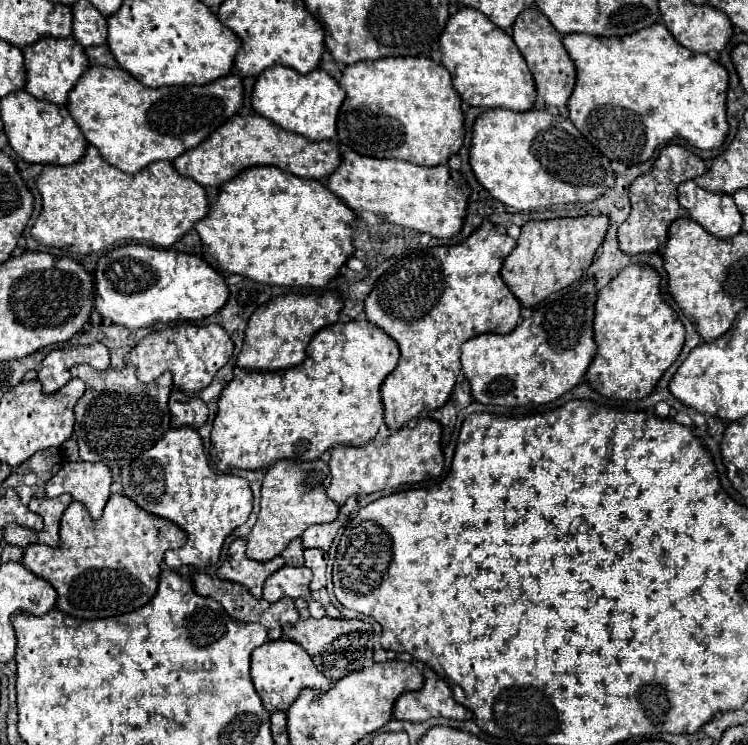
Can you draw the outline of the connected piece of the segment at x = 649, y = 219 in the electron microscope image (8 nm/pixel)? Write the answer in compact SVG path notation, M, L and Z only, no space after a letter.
M669 144L661 150L661 156L655 160L653 168L635 178L629 188L629 200L631 200L631 214L627 222L619 228L619 248L625 254L641 254L641 252L657 252L667 242L667 228L677 218L687 218L687 210L681 208L677 202L677 186L681 182L693 180L705 172L705 162L689 152L683 146Z

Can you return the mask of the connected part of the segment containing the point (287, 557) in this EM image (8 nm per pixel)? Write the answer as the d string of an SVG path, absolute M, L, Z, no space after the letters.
M293 540L285 550L283 550L283 560L287 566L303 566L303 544L301 540Z

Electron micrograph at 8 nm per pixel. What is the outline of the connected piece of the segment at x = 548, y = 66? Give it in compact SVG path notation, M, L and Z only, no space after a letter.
M527 8L523 10L513 28L511 28L511 36L515 40L515 44L519 46L525 62L529 64L529 70L533 72L535 78L535 86L537 86L537 94L545 100L547 106L557 108L557 106L565 106L573 86L575 86L575 64L569 60L569 54L563 46L561 34L553 28L553 24L541 14L539 8Z

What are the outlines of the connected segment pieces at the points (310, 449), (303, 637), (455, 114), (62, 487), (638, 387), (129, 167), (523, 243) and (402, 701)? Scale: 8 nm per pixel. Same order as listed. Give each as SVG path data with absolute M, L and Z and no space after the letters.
M351 320L351 322L335 322L331 326L321 328L313 340L307 346L307 358L301 366L295 368L287 368L287 370L275 370L275 372L247 372L247 370L237 370L235 378L223 388L221 396L219 396L219 412L215 416L213 422L213 430L211 430L211 444L217 450L217 466L219 470L231 470L231 468L241 468L241 470L257 470L257 468L269 468L273 462L277 460L293 460L293 462L311 462L315 458L319 458L323 452L327 452L329 448L335 446L365 446L367 442L371 442L375 438L375 434L379 432L381 424L383 424L383 400L381 400L381 384L385 382L385 378L391 374L391 370L395 370L397 360L399 360L399 346L395 340L391 340L383 330L379 330L375 324L367 322L367 320Z
M303 598L295 600L295 606L299 610L299 622L297 624L285 624L283 626L283 634L301 644L305 648L305 652L311 656L313 664L317 666L317 670L329 678L329 680L337 680L339 674L345 676L349 672L357 672L365 666L371 664L371 656L373 656L373 628L369 622L361 622L361 620L333 620L333 618L321 618L315 620L309 616L308 604Z
M423 56L385 57L347 66L339 82L347 98L337 118L337 138L357 154L401 158L417 166L439 166L459 152L465 116L459 92L443 64Z
M69 462L45 486L47 498L69 494L81 502L93 520L99 520L111 496L111 472L105 464Z
M651 266L623 268L599 290L593 318L597 354L587 370L589 386L605 398L643 400L685 344L685 328L659 292L659 274Z
M91 66L69 92L69 114L85 138L99 148L111 166L135 174L157 160L175 160L201 144L211 132L231 120L243 106L243 82L237 74L205 86L147 88L123 68Z
M605 216L557 218L543 222L531 220L523 226L515 250L505 258L501 276L521 306L533 308L549 294L559 292L583 278L607 234L607 228L609 220Z
M425 668L425 688L419 692L407 692L395 702L393 714L397 720L423 722L427 718L453 718L467 720L467 708L453 700L449 684L437 676L431 668Z

